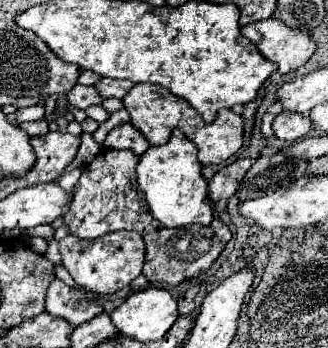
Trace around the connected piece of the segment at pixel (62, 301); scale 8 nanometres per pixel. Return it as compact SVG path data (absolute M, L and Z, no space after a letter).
M55 279L47 293L47 311L55 317L71 321L73 325L81 325L103 313L103 307L93 303L83 291L75 291L61 279Z

